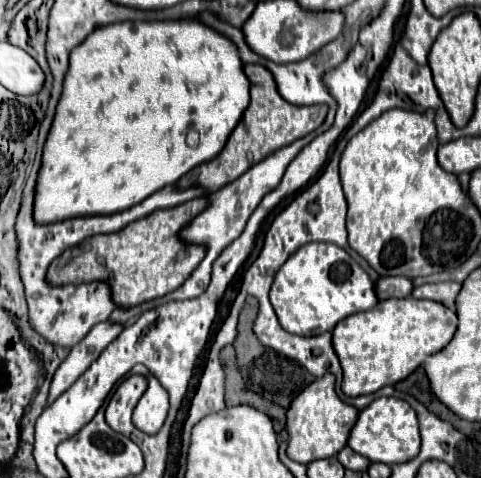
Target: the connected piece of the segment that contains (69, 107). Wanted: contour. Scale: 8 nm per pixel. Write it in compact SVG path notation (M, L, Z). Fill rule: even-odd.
M188 18L188 20L170 20L170 22L168 20L166 22L120 22L92 32L80 46L76 46L76 50L72 50L68 58L68 74L64 76L62 82L62 96L58 100L54 120L42 148L42 166L38 170L38 180L34 188L34 222L52 224L52 222L62 222L80 216L116 214L120 210L128 210L140 204L150 194L178 182L178 178L182 178L194 166L216 158L224 148L230 132L240 122L248 102L250 102L250 82L242 72L242 62L236 52L236 46L228 42L226 36L214 32L212 28L200 24L198 20ZM190 130L196 130L200 134L200 142L196 148L190 148L186 144L186 134Z

